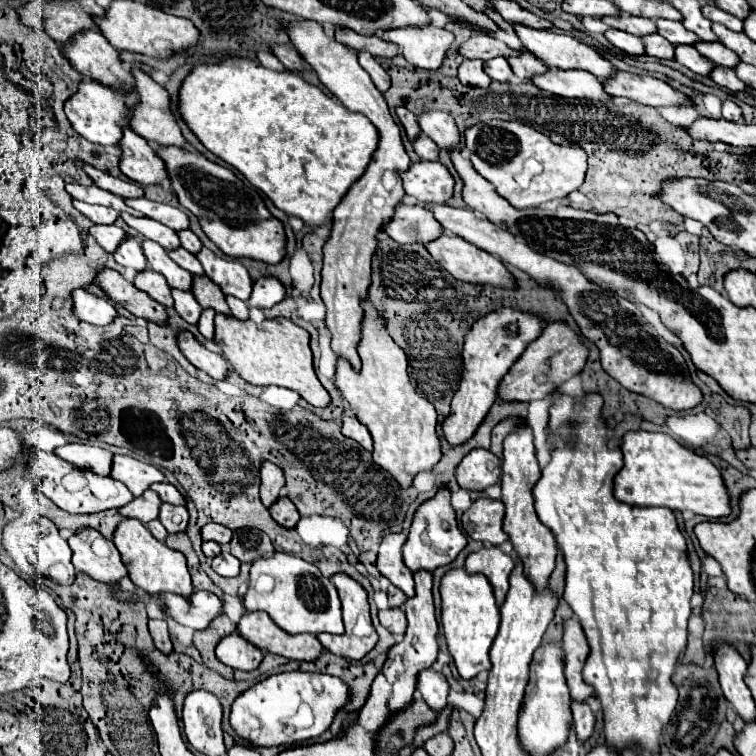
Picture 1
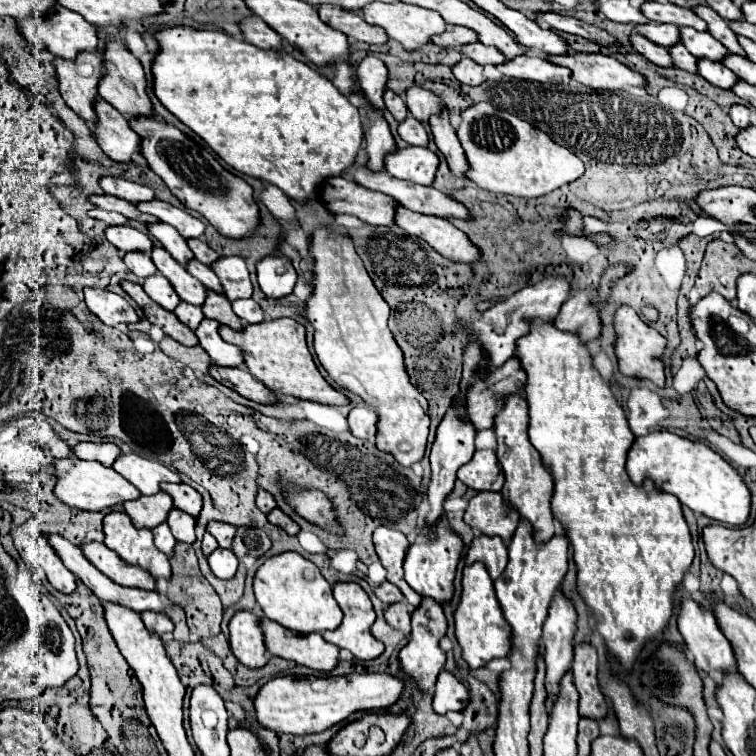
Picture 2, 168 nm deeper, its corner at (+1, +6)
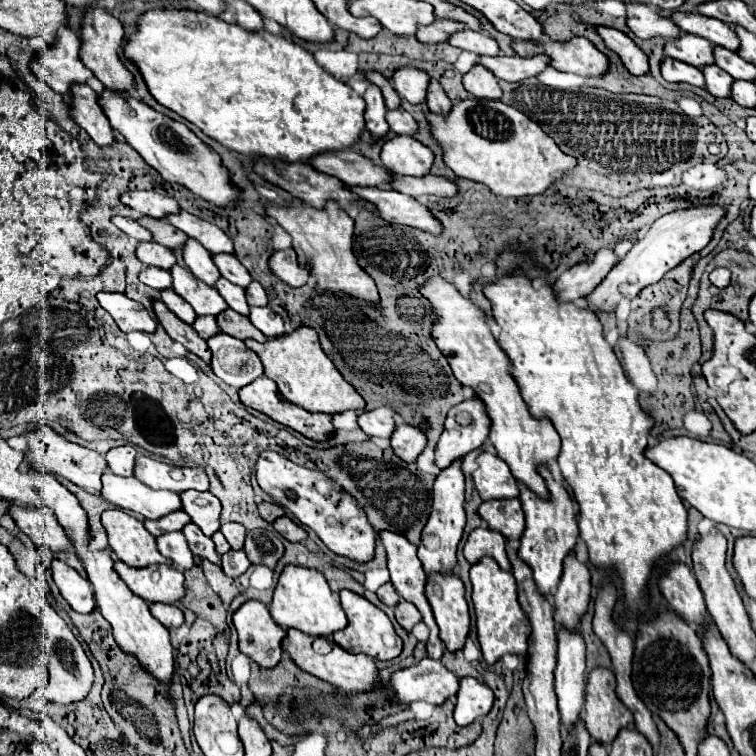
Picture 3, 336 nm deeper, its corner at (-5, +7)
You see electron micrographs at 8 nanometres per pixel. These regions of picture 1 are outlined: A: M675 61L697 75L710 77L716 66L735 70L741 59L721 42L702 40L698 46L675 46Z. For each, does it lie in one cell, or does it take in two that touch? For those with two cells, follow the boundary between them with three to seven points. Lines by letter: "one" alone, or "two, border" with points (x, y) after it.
A: two, border (695, 46), (705, 57), (715, 66)

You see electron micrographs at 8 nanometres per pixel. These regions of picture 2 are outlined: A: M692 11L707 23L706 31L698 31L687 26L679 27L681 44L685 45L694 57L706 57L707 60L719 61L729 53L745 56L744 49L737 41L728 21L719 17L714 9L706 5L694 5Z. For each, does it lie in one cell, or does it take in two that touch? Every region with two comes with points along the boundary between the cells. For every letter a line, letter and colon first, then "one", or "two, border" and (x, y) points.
A: two, border (707, 29), (718, 40), (728, 51)

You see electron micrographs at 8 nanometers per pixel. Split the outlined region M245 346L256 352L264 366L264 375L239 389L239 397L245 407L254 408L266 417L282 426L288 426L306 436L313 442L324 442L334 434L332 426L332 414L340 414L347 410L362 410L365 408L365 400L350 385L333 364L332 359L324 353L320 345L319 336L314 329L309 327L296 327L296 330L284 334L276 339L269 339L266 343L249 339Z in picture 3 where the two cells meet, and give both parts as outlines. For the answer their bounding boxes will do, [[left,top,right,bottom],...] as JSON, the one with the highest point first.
[[245,327,365,414],[239,375,335,442]]

